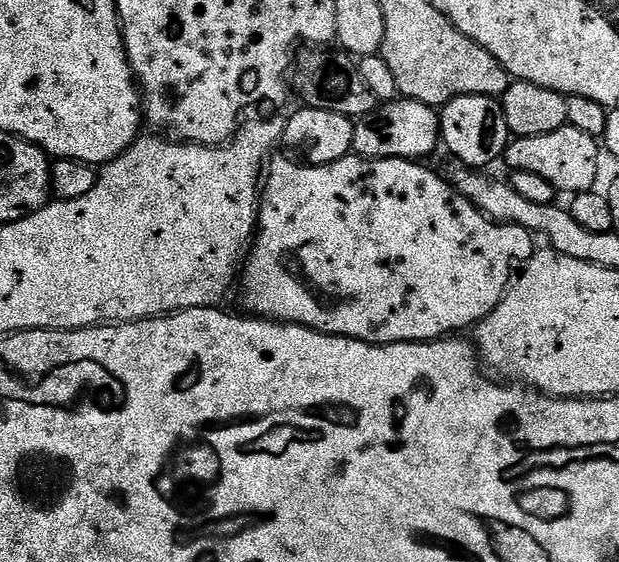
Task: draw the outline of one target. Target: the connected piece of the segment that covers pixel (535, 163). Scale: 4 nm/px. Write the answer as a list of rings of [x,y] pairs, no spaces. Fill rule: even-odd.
[[[567,124],[550,135],[515,138],[504,153],[503,160],[508,161],[509,170],[534,171],[534,175],[542,175],[542,179],[546,179],[561,194],[575,195],[589,192],[595,186],[592,184],[600,173],[600,153],[602,157],[597,138]]]

